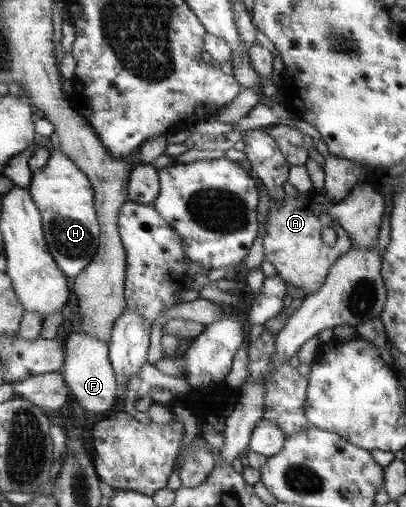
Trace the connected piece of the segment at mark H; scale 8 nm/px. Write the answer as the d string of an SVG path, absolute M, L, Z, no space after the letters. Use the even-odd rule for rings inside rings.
M55 128L48 139L52 145L51 148L47 148L51 152L50 162L45 168L34 174L29 190L34 197L35 203L41 210L44 233L46 234L51 254L53 254L63 274L67 278L74 278L74 276L79 275L79 272L83 271L83 268L86 268L87 263L98 252L98 240L101 238L101 230L98 228L98 216L94 212L94 190L90 186L89 178L86 177L86 174L70 160L66 153L59 150L59 140Z

